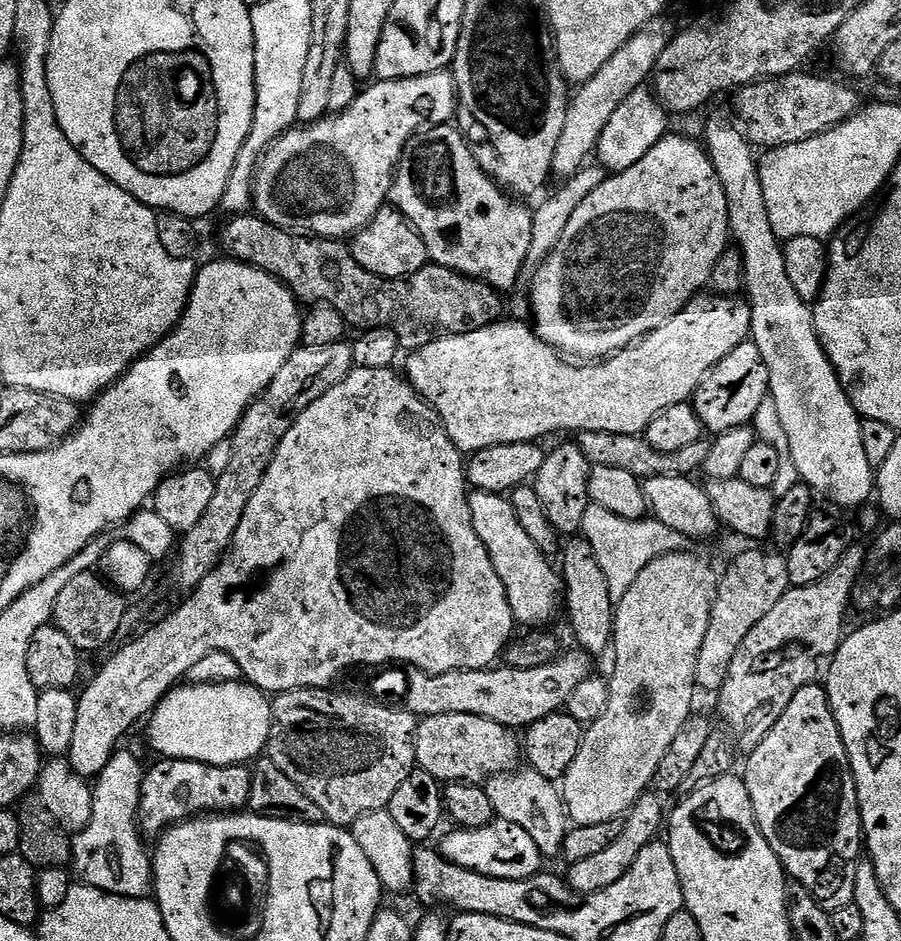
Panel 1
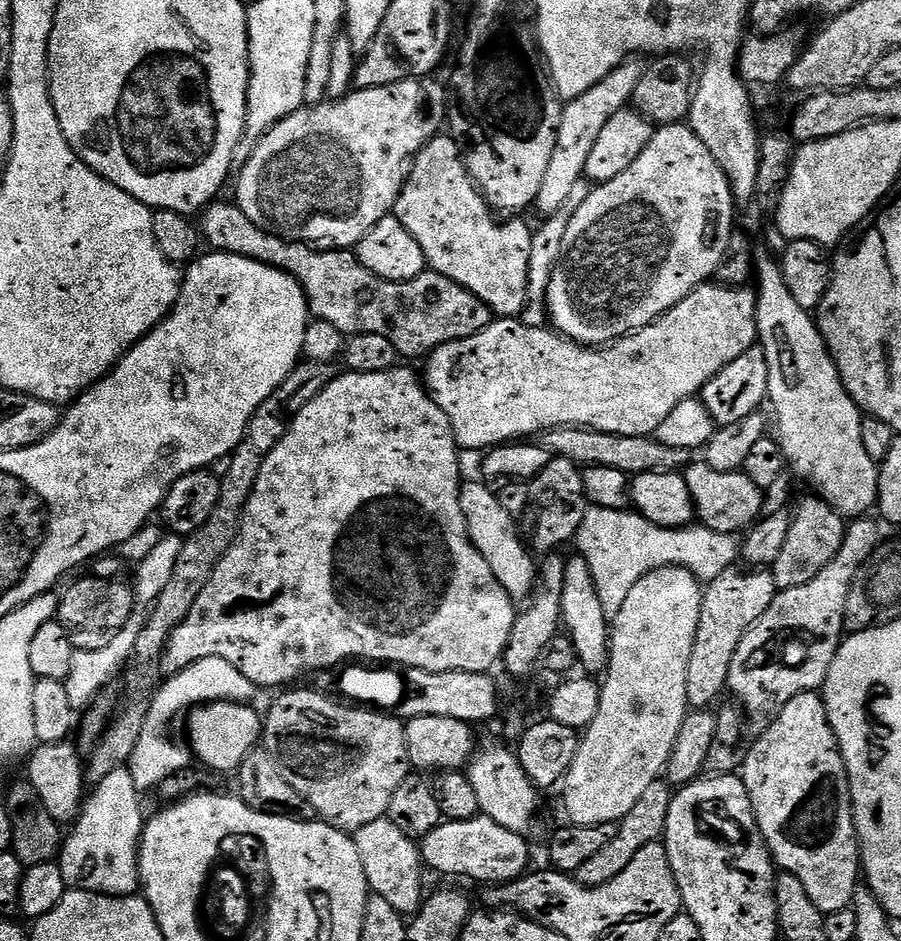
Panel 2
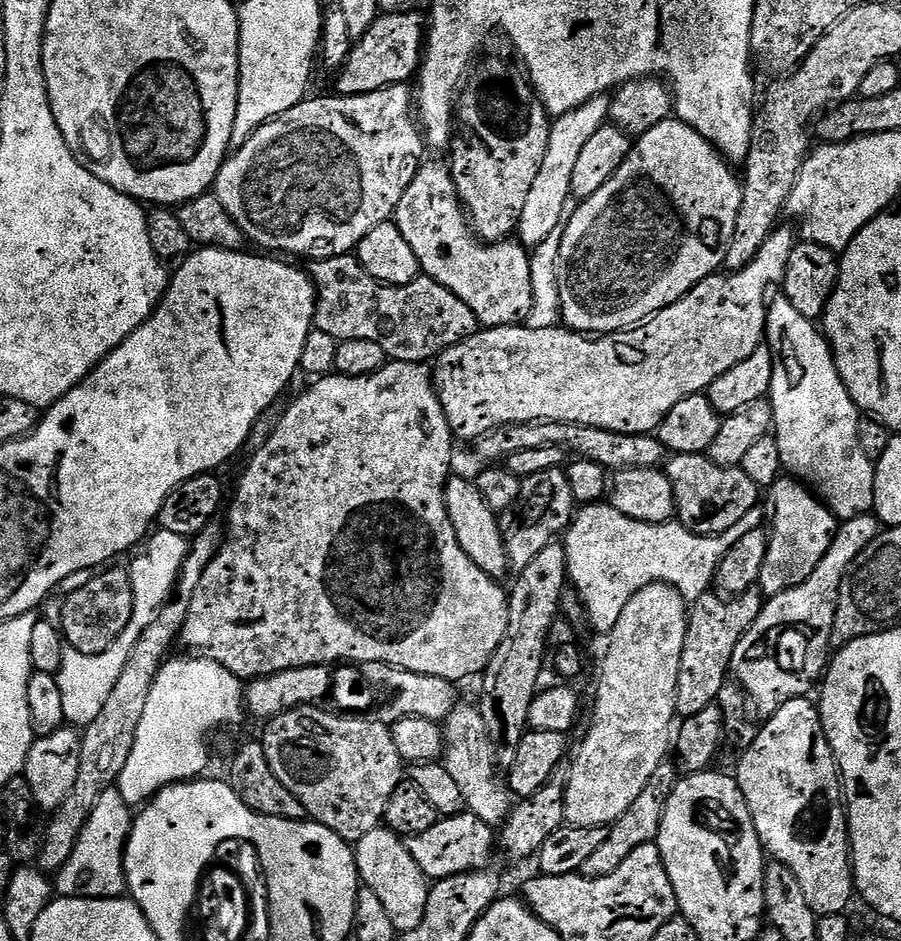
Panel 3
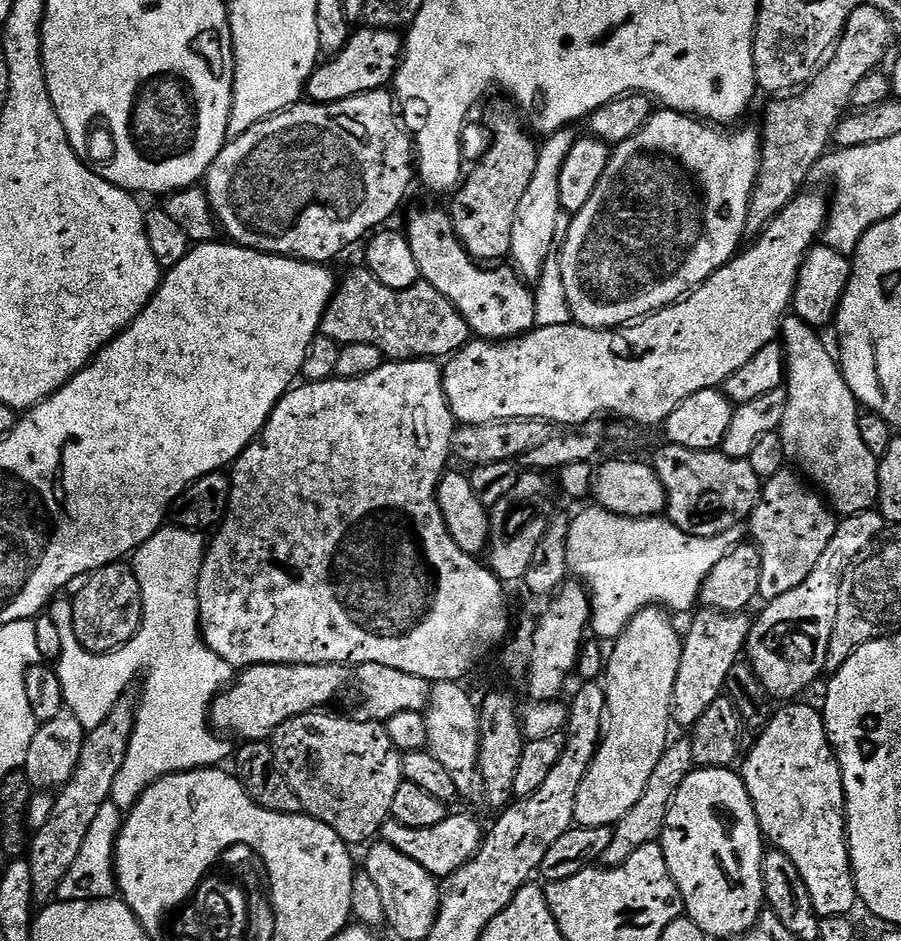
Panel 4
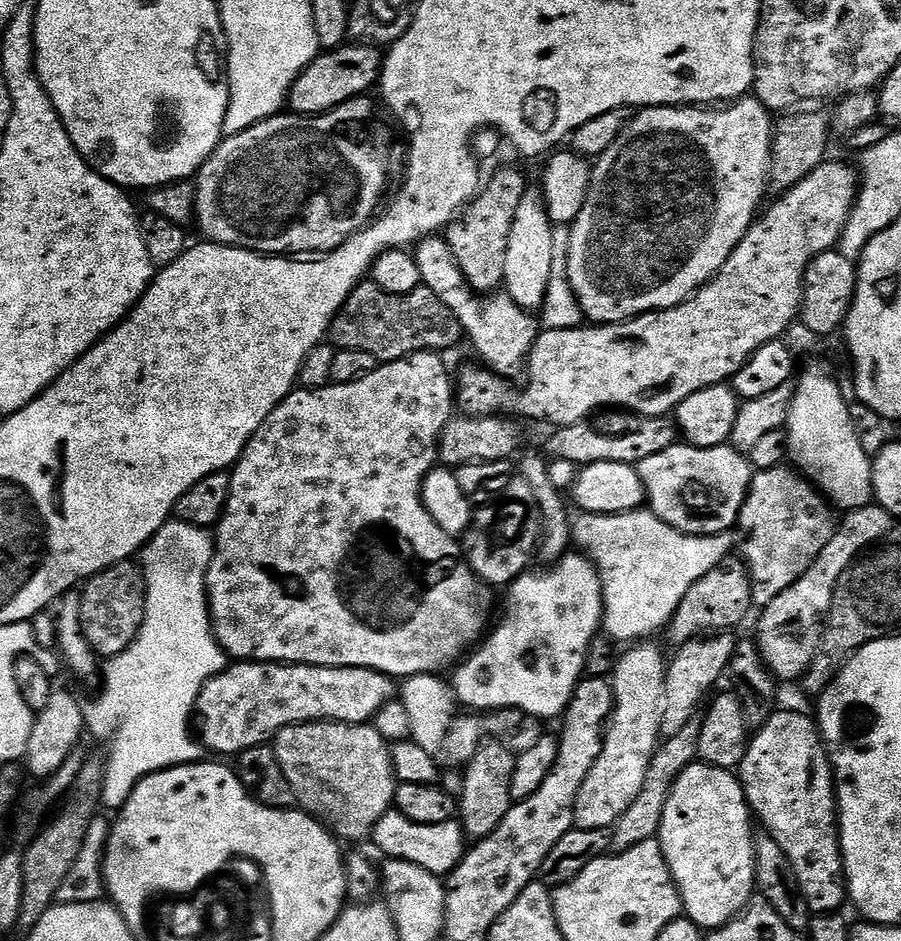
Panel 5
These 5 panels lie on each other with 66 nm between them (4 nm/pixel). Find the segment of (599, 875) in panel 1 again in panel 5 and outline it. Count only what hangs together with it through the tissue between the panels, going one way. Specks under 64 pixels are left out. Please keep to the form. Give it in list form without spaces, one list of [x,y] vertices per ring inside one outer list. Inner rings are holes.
[[[697,718],[686,722],[678,734],[667,737],[657,748],[654,758],[650,762],[650,770],[646,770],[646,782],[642,782],[642,790],[638,790],[638,798],[630,802],[620,819],[616,821],[611,829],[613,853],[625,852],[638,842],[657,839],[660,827],[662,826],[662,814],[666,810],[666,802],[669,794],[672,793],[674,782],[679,778],[680,773],[687,770],[698,760],[698,734],[702,734],[702,719]]]

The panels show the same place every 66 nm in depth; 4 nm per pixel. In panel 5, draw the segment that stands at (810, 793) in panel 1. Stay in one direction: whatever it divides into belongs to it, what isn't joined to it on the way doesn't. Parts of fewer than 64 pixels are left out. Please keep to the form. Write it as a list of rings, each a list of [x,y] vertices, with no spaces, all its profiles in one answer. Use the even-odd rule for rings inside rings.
[[[773,712],[769,720],[759,725],[760,733],[751,737],[748,752],[738,769],[738,779],[744,786],[744,796],[755,819],[765,824],[767,831],[786,850],[786,858],[798,874],[806,902],[813,914],[839,912],[846,904],[844,883],[844,855],[840,852],[840,829],[836,810],[836,785],[832,761],[828,758],[820,730],[815,719],[800,712]]]

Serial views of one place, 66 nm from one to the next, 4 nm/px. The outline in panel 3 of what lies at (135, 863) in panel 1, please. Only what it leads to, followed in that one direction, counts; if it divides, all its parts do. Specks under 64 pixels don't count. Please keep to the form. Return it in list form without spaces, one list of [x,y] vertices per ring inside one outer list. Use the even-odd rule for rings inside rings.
[[[116,786],[106,790],[102,798],[98,798],[98,806],[90,814],[86,826],[82,826],[82,834],[78,834],[78,842],[74,846],[74,854],[55,873],[55,891],[60,896],[80,896],[83,900],[115,900],[128,892],[128,879],[124,873],[124,851],[132,833],[134,812],[123,800]]]

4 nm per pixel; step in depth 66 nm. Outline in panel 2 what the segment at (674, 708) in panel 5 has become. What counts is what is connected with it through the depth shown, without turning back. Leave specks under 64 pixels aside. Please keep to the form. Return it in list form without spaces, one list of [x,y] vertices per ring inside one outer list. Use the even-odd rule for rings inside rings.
[[[739,567],[727,568],[718,578],[707,581],[704,588],[704,601],[700,607],[698,620],[698,634],[694,638],[694,650],[690,654],[690,670],[686,670],[686,694],[688,703],[693,709],[704,710],[719,698],[725,695],[730,674],[730,662],[734,662],[734,654],[742,642],[744,635],[751,630],[758,618],[770,610],[770,602],[774,602],[777,594],[776,579],[768,570],[744,570],[739,572]]]

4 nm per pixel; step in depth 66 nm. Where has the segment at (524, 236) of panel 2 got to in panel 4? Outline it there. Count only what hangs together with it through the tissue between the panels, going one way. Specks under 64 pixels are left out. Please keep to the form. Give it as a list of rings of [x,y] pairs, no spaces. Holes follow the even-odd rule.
[[[428,208],[425,212],[414,213],[406,232],[423,283],[434,286],[438,294],[446,294],[479,339],[514,340],[537,327],[533,289],[511,267],[481,266],[473,260],[456,237],[452,217],[447,211]]]

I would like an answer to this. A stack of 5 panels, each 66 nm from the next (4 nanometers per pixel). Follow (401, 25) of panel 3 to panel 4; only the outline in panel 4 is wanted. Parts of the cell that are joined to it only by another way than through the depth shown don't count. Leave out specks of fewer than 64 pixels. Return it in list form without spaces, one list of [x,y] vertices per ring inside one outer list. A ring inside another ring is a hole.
[[[357,27],[337,56],[325,59],[308,80],[306,96],[313,104],[333,104],[358,94],[378,92],[393,83],[402,59],[402,36],[391,28]]]

